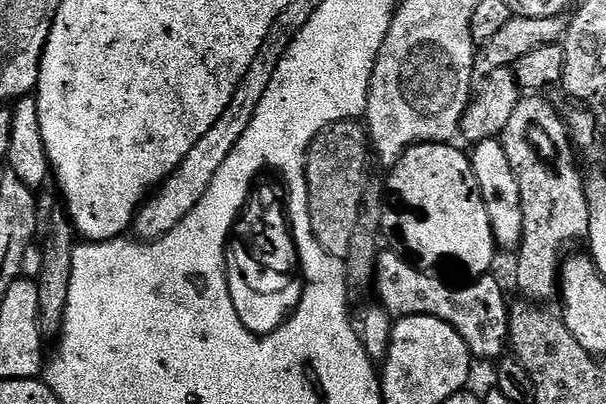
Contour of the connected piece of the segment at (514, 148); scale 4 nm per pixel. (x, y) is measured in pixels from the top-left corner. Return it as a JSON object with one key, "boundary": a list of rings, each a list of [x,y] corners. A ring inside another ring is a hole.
{"boundary":[[[529,94],[522,97],[499,137],[509,162],[515,171],[515,177],[521,190],[521,210],[523,211],[523,241],[517,245],[519,265],[515,268],[515,280],[531,302],[556,299],[561,284],[561,269],[568,255],[570,244],[578,240],[586,241],[590,224],[589,202],[584,188],[585,176],[575,169],[576,149],[573,147],[570,132],[564,117],[557,114],[554,106],[541,94]]]}

